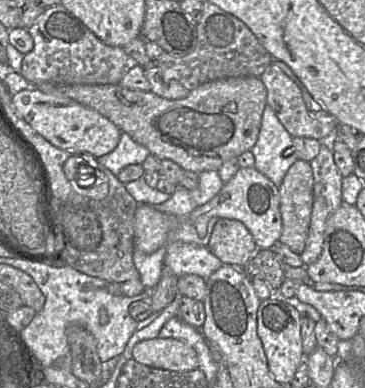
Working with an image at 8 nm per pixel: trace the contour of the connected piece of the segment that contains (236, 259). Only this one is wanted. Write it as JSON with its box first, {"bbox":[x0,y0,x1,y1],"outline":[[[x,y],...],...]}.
{"bbox":[207,219,258,268],"outline":[[[218,219],[207,248],[225,265],[242,268],[258,250],[255,241],[240,221]]]}

